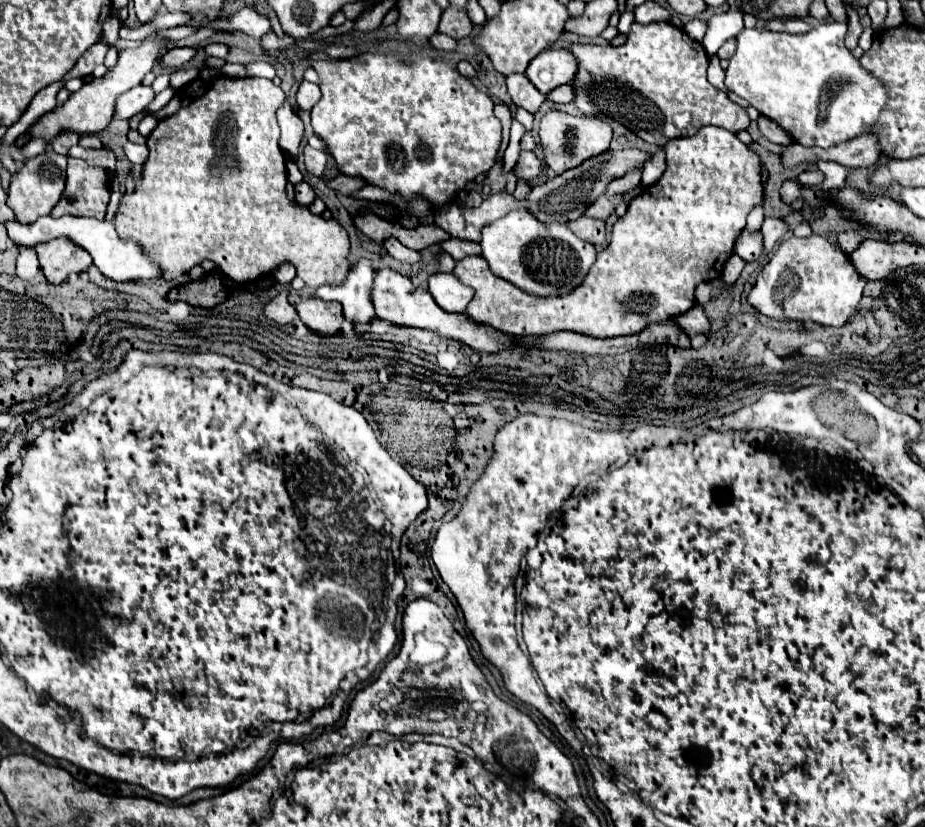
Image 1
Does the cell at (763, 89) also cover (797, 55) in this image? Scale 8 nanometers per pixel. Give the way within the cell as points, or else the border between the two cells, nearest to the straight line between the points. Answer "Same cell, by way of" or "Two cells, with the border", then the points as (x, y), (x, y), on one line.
Same cell, by way of (786, 79)

